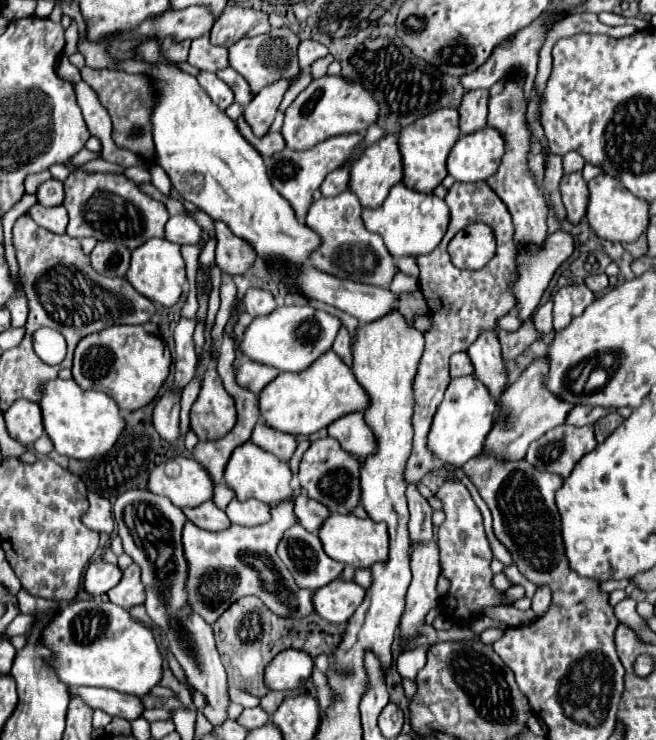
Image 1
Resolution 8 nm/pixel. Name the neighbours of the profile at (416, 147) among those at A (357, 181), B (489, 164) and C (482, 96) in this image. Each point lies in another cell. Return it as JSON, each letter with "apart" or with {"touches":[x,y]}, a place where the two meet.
{"A":{"touches":[401,156]},"B":{"touches":[449,153]},"C":{"touches":[458,122]}}

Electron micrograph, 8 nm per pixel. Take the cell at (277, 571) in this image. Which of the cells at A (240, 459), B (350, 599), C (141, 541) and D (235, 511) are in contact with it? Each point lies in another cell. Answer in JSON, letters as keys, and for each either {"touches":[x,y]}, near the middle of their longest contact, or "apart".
{"A":{"touches":[281,501]},"B":{"touches":[312,602]},"C":{"touches":[186,580]},"D":{"touches":[255,525]}}

